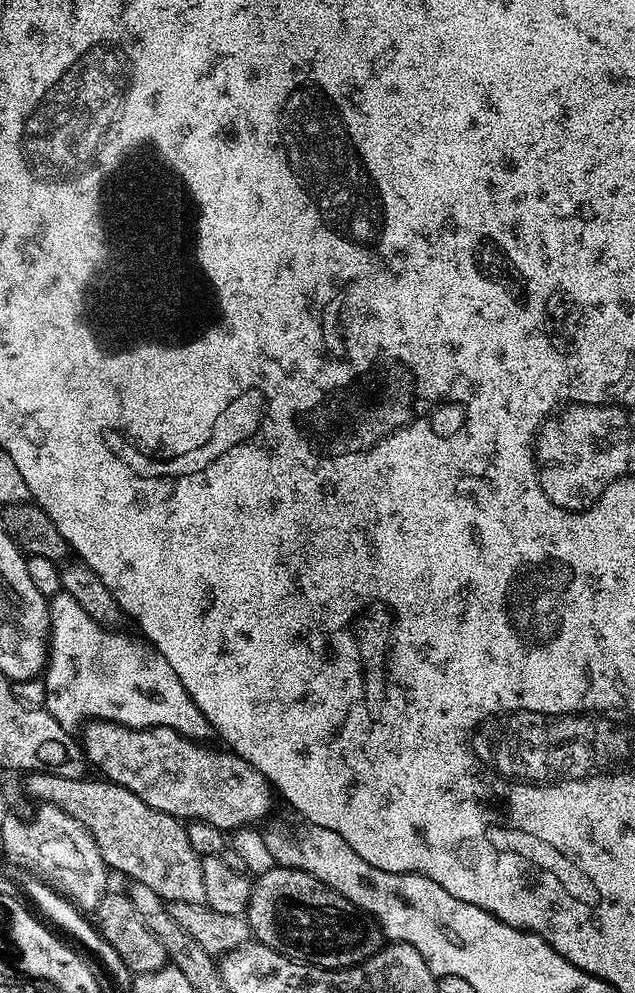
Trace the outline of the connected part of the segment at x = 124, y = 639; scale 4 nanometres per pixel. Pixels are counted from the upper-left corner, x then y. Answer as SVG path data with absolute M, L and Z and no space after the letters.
M63 590L56 592L55 595L49 597L48 601L49 659L44 672L44 684L46 690L43 705L45 711L49 712L64 729L73 731L75 729L74 726L77 723L78 726L83 720L93 719L110 720L126 725L126 720L124 720L124 700L134 700L134 690L166 690L166 686L182 686L181 679L178 678L178 674L175 673L174 669L170 667L170 662L162 659L152 645L143 642L138 636L136 638L122 632L114 632L112 634L106 632L103 629L105 627L100 625L99 621L90 618L90 614L87 614L86 610L83 610L82 606L78 605L78 602L74 601L74 598L71 598L70 594L66 594Z

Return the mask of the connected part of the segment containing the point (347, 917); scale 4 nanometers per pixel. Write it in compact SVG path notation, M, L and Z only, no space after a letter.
M275 866L268 873L255 877L246 919L251 935L259 943L270 946L291 960L316 964L319 968L352 968L355 964L370 959L382 947L380 925L368 913L356 908L354 902L350 902L336 889L328 888L309 872L297 868Z

